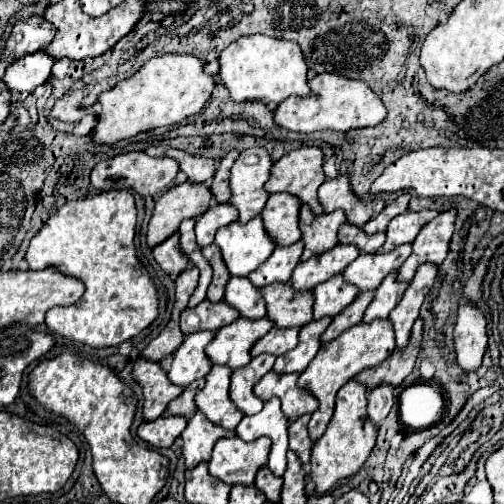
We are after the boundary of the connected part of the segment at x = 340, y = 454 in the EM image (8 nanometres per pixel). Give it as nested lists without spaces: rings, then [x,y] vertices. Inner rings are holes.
[[[348,381],[336,395],[336,409],[326,433],[312,447],[312,473],[310,479],[316,485],[316,493],[328,493],[340,479],[352,477],[368,459],[374,443],[376,443],[376,427],[366,419],[366,387],[360,383]]]

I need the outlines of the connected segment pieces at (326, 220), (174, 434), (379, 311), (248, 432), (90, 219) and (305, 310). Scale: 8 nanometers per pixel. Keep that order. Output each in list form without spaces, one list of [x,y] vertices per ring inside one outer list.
[[[300,207],[300,231],[302,231],[302,243],[304,243],[304,253],[302,261],[322,255],[324,251],[332,249],[336,241],[336,233],[340,225],[346,221],[344,211],[332,211],[330,215],[312,215],[310,207]]]
[[[162,415],[138,427],[138,437],[156,449],[168,449],[186,429],[188,419],[180,415]]]
[[[390,273],[376,289],[372,303],[368,305],[366,313],[364,313],[364,323],[370,323],[374,319],[386,319],[390,315],[390,311],[400,303],[404,291],[406,291],[408,283],[398,283],[396,281],[396,273]]]
[[[278,399],[264,403],[264,409],[252,417],[244,417],[236,427],[236,435],[244,441],[254,441],[262,435],[272,439],[272,449],[268,455],[268,469],[282,477],[286,469],[286,451],[288,451],[288,419],[280,409]]]
[[[106,191],[94,197],[68,201],[32,237],[26,261],[32,271],[56,267],[84,283],[86,291],[76,307],[50,309],[46,325],[60,337],[90,345],[116,347],[158,317],[158,295],[148,271],[140,265],[134,247],[136,207],[128,191]]]
[[[272,283],[262,289],[266,317],[274,327],[302,327],[312,321],[312,291],[294,291],[290,283]]]

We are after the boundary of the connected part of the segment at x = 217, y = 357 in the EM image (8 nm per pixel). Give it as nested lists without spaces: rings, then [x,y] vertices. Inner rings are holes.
[[[236,319],[234,323],[222,327],[214,333],[214,339],[206,347],[206,355],[212,365],[226,365],[232,371],[250,363],[252,345],[272,329],[272,323],[264,319]]]

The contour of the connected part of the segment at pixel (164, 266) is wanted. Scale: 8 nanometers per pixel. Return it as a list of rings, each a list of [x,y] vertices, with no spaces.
[[[178,233],[152,249],[152,257],[166,275],[178,275],[188,267],[186,255],[178,247]]]

